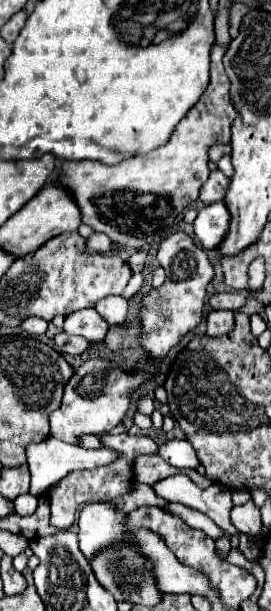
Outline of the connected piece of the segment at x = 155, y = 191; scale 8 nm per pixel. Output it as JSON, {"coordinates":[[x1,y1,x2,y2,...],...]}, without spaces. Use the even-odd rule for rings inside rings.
{"coordinates":[[219,44,211,46,211,82,199,102,175,126,167,144,147,156,127,158,117,166,91,164,91,160,83,160,83,164,61,164,55,182,73,196,81,210,83,224,91,226,95,232,105,232,117,244,137,250,159,244,177,230,179,216,187,204,197,200,207,180,207,150,213,144,231,142,231,124,237,112,229,100,229,78,221,62,225,50,227,48]]}

